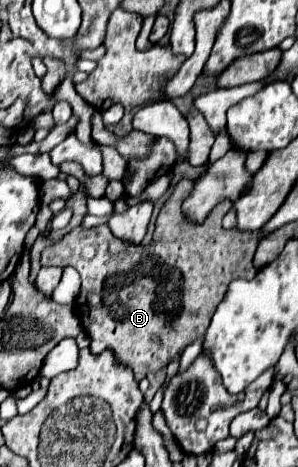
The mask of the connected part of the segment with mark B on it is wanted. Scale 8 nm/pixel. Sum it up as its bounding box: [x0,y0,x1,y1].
[43,180,263,382]

